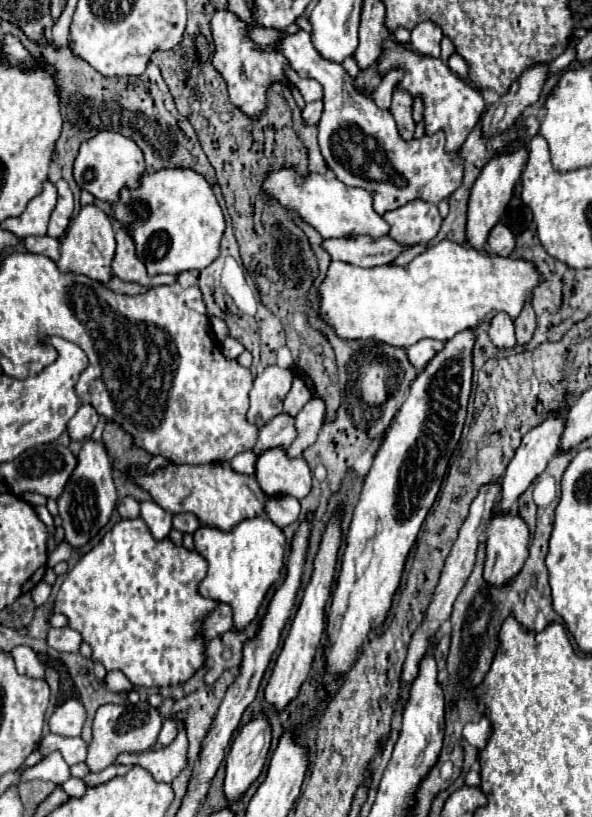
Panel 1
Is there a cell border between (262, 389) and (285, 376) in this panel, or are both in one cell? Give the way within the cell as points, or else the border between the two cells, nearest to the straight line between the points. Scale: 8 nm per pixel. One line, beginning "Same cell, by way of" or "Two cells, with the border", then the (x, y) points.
Same cell, by way of (259, 384)

